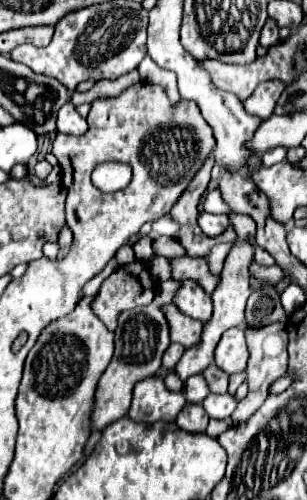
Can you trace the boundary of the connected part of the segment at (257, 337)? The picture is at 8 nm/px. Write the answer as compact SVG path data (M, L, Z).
M282 321L264 325L264 329L248 329L246 327L246 341L248 341L248 349L250 349L250 361L246 367L246 379L248 379L250 389L248 389L248 395L242 401L238 401L238 407L232 413L234 423L246 421L254 411L260 409L260 405L268 397L268 389L270 389L272 381L282 377L286 373L286 365L288 365L288 351L286 351L288 333L286 333L286 325Z

